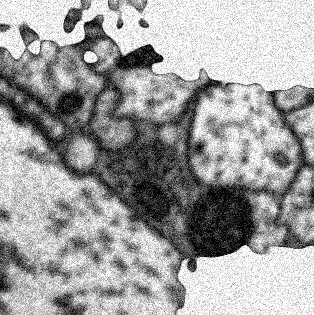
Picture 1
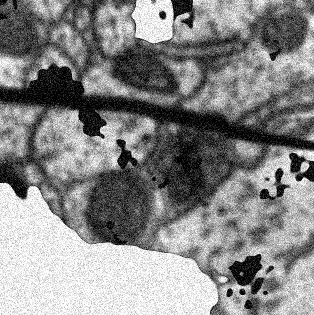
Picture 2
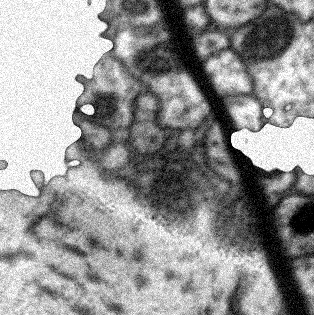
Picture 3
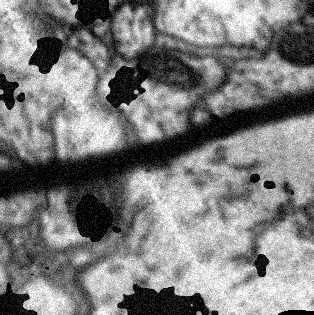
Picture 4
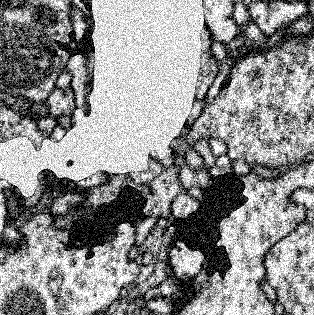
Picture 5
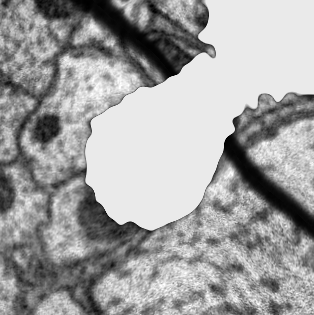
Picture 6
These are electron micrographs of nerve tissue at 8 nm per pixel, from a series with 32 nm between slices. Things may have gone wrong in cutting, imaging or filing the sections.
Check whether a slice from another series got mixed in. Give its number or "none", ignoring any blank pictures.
5

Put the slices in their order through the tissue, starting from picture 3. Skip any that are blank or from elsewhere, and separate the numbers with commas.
3, 6, 4, 2, 1

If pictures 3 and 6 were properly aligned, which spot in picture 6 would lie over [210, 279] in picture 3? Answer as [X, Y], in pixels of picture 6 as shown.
[131, 277]

